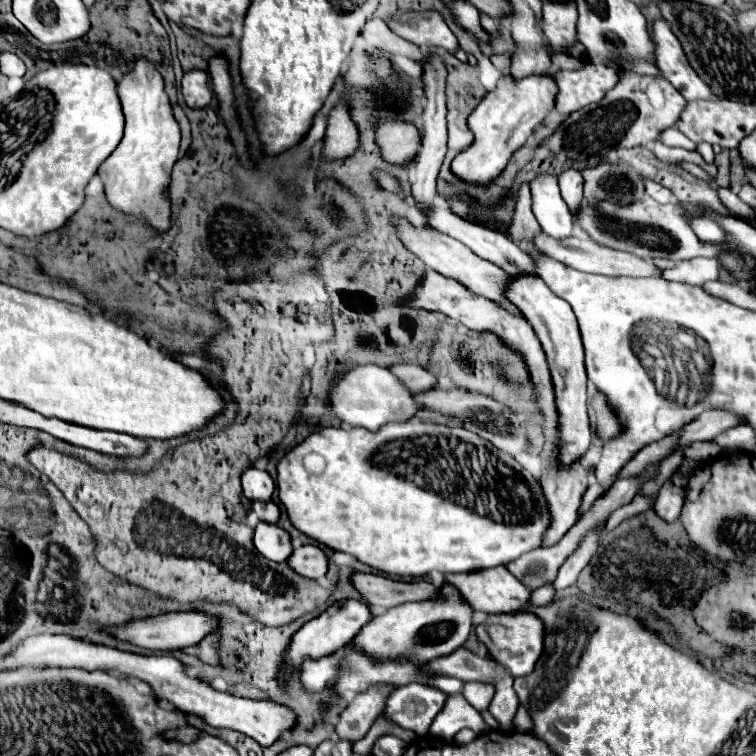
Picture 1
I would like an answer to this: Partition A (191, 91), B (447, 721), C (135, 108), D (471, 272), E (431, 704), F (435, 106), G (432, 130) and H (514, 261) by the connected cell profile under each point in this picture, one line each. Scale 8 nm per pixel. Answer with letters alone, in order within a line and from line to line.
A
B
C
D
E
F G
H

